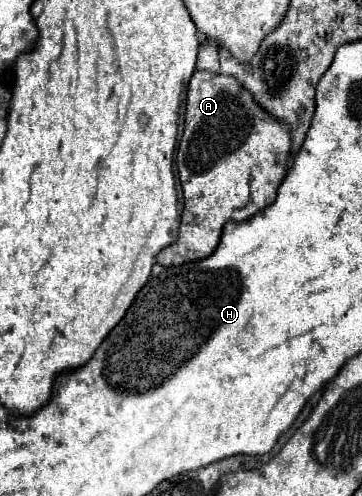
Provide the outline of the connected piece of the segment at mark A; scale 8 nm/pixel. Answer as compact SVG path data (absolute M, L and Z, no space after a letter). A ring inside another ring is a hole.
M195 71L187 91L187 115L185 131L179 143L177 157L185 157L185 164L179 163L179 177L183 189L184 209L175 243L167 245L159 255L157 263L163 267L175 267L189 261L209 257L219 245L221 231L227 221L247 221L257 211L273 203L277 187L285 179L285 167L289 159L289 127L281 125L269 113L265 113L253 97L239 87L233 77L215 75L209 71Z

